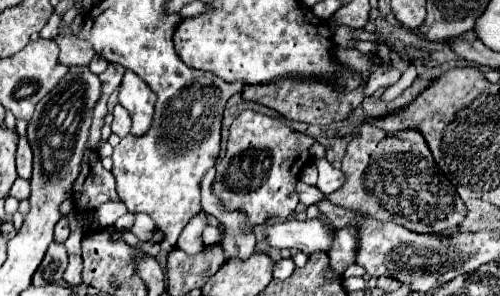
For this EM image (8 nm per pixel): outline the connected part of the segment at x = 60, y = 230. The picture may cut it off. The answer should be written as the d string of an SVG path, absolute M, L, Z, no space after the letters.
M60 218L54 226L54 240L56 242L64 242L70 234L70 228L68 228L68 218Z

